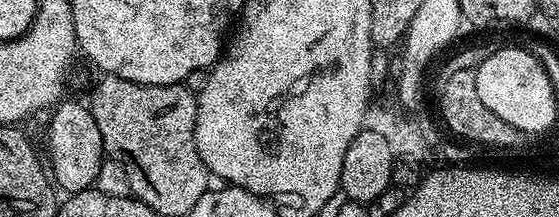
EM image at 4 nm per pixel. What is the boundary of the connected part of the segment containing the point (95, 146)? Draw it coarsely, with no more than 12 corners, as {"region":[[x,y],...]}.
{"region":[[85,102],[49,112],[45,154],[67,196],[95,186],[106,150]]}

